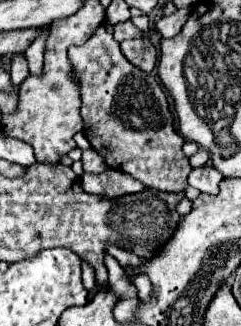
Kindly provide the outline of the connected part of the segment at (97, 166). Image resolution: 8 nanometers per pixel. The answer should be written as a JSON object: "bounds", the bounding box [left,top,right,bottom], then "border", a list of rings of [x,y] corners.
{"bounds":[83,149,109,173],"border":[[[93,149],[83,151],[83,167],[87,173],[105,173],[109,167],[103,163],[103,157],[95,157]]]}

